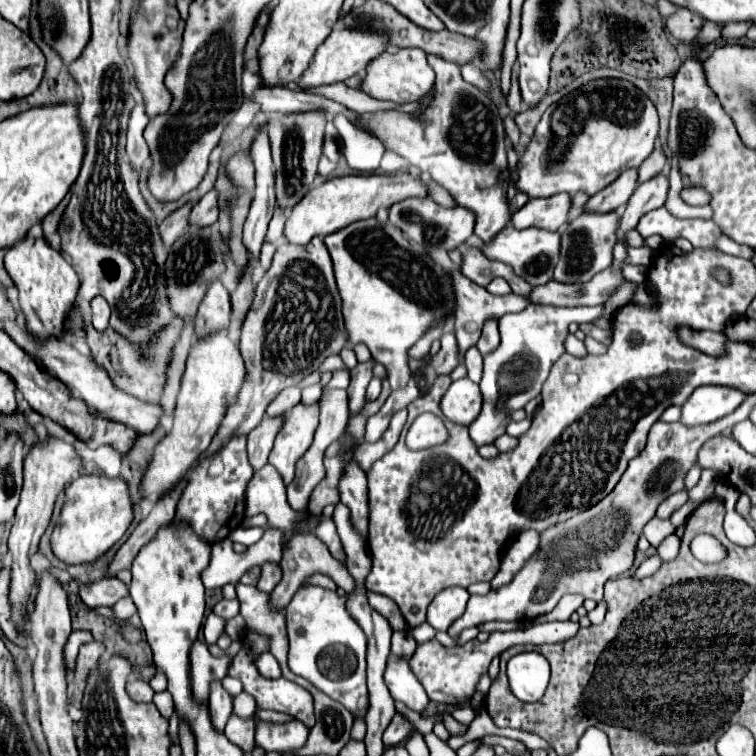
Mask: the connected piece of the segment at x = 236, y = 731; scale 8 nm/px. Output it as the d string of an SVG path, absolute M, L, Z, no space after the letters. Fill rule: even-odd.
M230 716L226 726L232 728L232 738L230 740L234 744L242 746L244 752L252 752L252 748L254 748L254 722L252 722L252 718L242 720L238 716Z

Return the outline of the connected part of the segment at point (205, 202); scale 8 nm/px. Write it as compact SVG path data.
M210 190L194 206L194 210L190 214L190 222L192 222L192 226L210 226L210 224L214 224L218 220L218 214L220 214L218 192L216 190Z

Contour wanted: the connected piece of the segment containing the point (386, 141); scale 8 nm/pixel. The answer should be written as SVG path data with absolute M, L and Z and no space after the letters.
M428 56L430 68L436 72L436 84L432 88L432 94L424 96L430 98L428 104L422 108L422 98L418 100L420 110L418 112L400 112L400 110L380 110L380 112L370 112L370 114L358 114L326 96L320 94L308 94L308 92L298 92L290 88L258 88L254 92L254 100L262 106L262 112L312 112L312 108L324 108L328 112L328 118L334 118L338 114L346 116L356 128L368 132L370 136L378 136L378 140L386 146L386 150L402 156L410 166L418 168L420 172L428 172L434 182L444 186L460 206L472 210L476 214L476 236L480 236L484 242L492 240L510 220L510 210L508 210L508 200L504 194L504 184L500 184L498 174L508 168L506 162L506 132L504 132L504 122L502 116L498 114L496 104L488 98L486 92L478 90L476 86L468 84L460 76L460 66L448 60L442 60L438 56Z

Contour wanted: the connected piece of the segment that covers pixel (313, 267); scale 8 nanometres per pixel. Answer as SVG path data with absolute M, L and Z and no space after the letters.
M312 238L306 246L288 244L288 242L278 244L272 266L258 282L254 304L252 304L248 318L242 326L240 352L244 356L244 364L246 364L244 388L240 390L236 404L232 404L228 408L208 452L214 454L232 436L248 434L252 428L256 428L256 424L260 424L260 420L266 412L266 406L284 388L296 386L302 380L302 376L318 370L318 366L324 362L324 358L328 358L330 354L338 354L344 348L344 344L346 344L346 330L344 330L344 318L342 318L342 302L340 302L340 294L336 290L332 260L326 250L326 244L322 242L322 238Z

